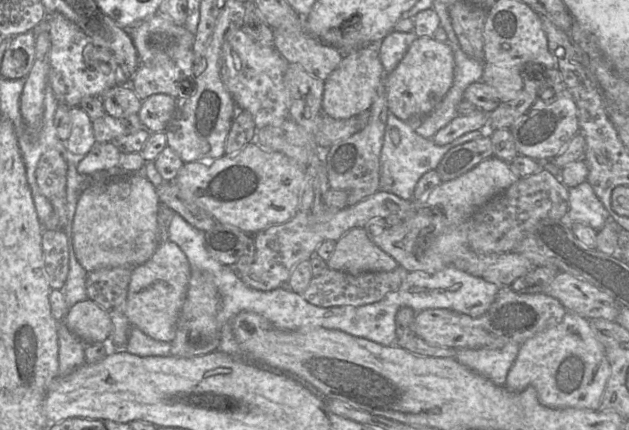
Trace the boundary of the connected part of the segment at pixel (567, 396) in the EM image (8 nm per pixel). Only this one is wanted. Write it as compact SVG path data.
M566 311L558 324L535 334L520 344L517 357L507 374L505 387L512 392L521 392L528 386L532 386L537 392L539 402L552 409L599 410L610 373L606 353L591 330L589 320L574 312Z

